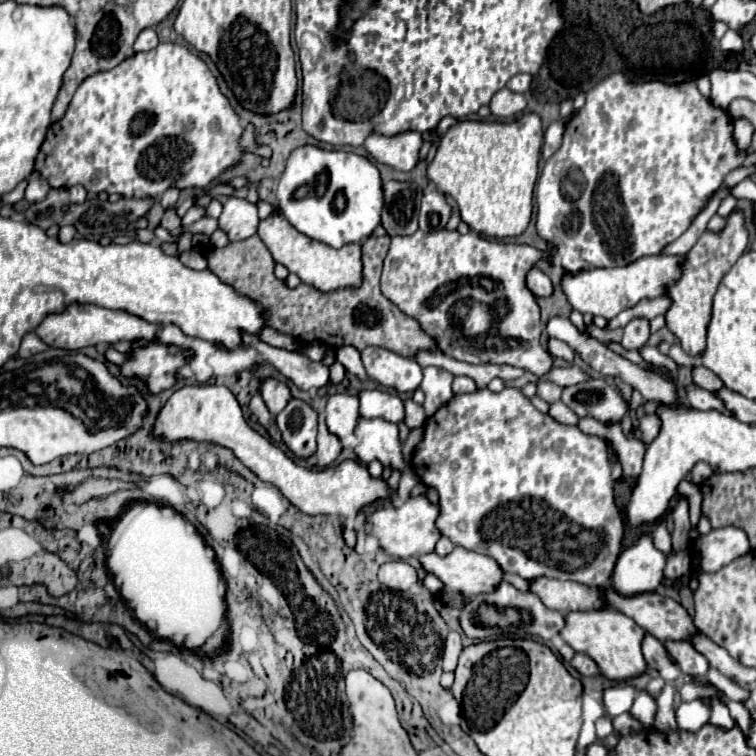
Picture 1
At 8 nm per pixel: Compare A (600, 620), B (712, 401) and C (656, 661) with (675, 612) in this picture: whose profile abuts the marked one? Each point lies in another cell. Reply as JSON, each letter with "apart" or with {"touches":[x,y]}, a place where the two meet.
{"A":{"touches":[631,618]},"B":"apart","C":{"touches":[655,637]}}

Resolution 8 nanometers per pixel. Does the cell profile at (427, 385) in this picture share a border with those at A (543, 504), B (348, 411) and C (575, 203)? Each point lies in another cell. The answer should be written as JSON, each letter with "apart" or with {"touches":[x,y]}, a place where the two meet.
{"A":{"touches":[439,406]},"B":"apart","C":"apart"}

